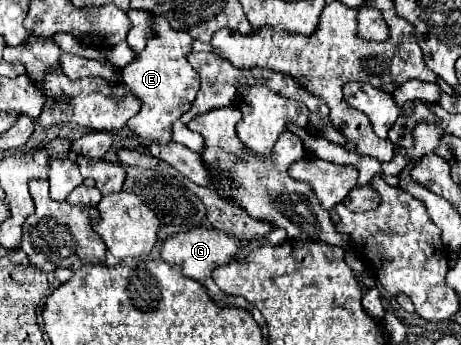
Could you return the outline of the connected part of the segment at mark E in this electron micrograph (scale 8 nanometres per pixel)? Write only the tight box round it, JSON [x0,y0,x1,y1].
[122,16,200,146]

